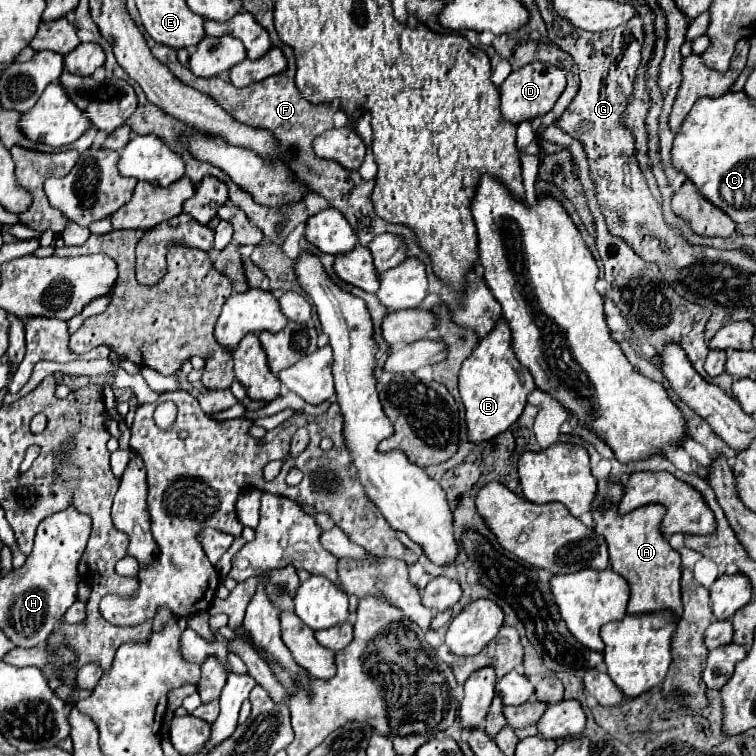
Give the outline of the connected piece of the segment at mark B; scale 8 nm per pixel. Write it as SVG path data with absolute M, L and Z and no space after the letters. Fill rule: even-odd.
M500 317L494 329L478 343L472 355L460 369L460 397L466 405L466 423L470 441L488 441L506 431L524 411L526 397L536 389L530 371L518 363L512 349L512 331L504 317Z

